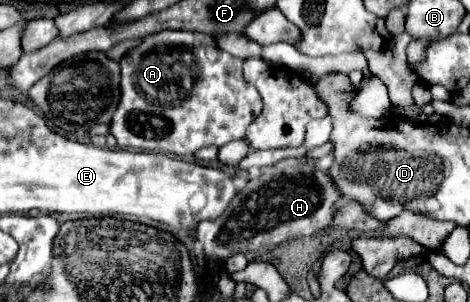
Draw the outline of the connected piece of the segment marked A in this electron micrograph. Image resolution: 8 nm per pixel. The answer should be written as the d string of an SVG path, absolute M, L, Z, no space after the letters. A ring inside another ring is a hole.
M161 30L149 34L139 46L121 58L121 100L111 118L109 134L125 150L157 150L173 156L191 156L203 146L223 146L231 140L243 140L247 128L263 110L263 100L255 86L243 80L243 60L217 48L211 36L185 30Z

